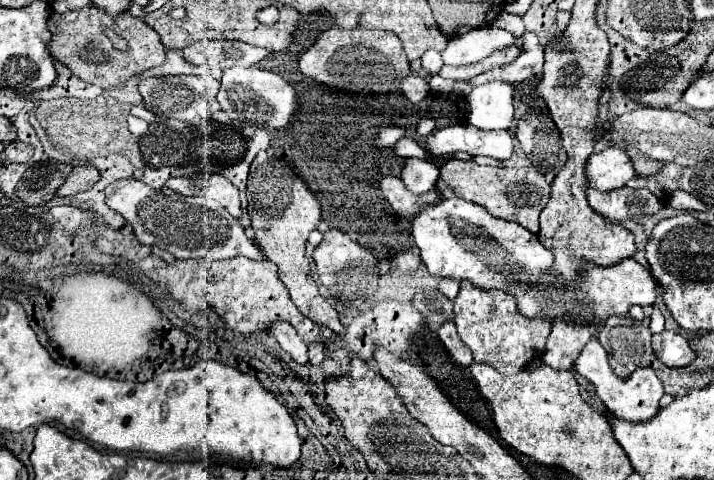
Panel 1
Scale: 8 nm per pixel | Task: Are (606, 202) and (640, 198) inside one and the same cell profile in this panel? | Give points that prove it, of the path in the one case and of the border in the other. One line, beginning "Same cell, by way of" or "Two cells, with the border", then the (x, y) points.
Same cell, by way of (606, 204), (619, 203), (621, 194)

